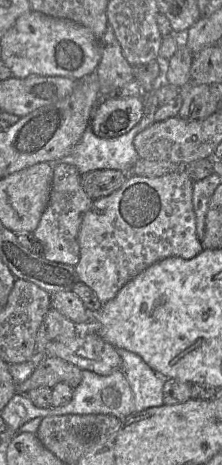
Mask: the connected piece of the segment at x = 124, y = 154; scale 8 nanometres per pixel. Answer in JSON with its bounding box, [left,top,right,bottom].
[49,124,140,176]

